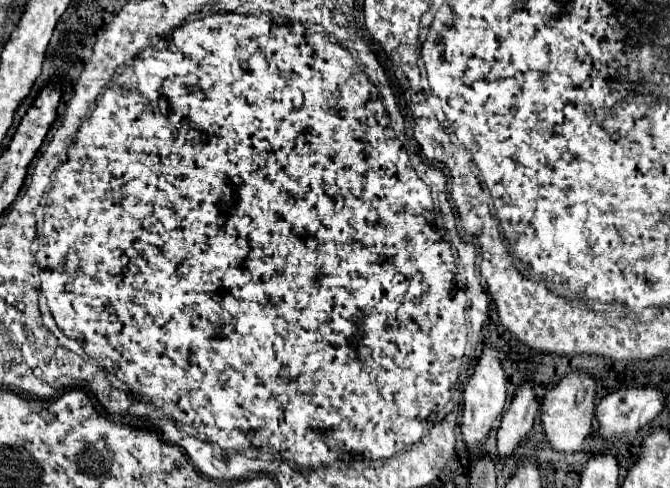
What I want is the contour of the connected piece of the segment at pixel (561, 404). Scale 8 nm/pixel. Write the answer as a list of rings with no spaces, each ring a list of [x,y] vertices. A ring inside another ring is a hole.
[[[569,372],[553,390],[549,390],[541,404],[541,426],[553,452],[563,456],[575,456],[583,450],[583,442],[589,436],[595,410],[595,380],[583,372]]]

